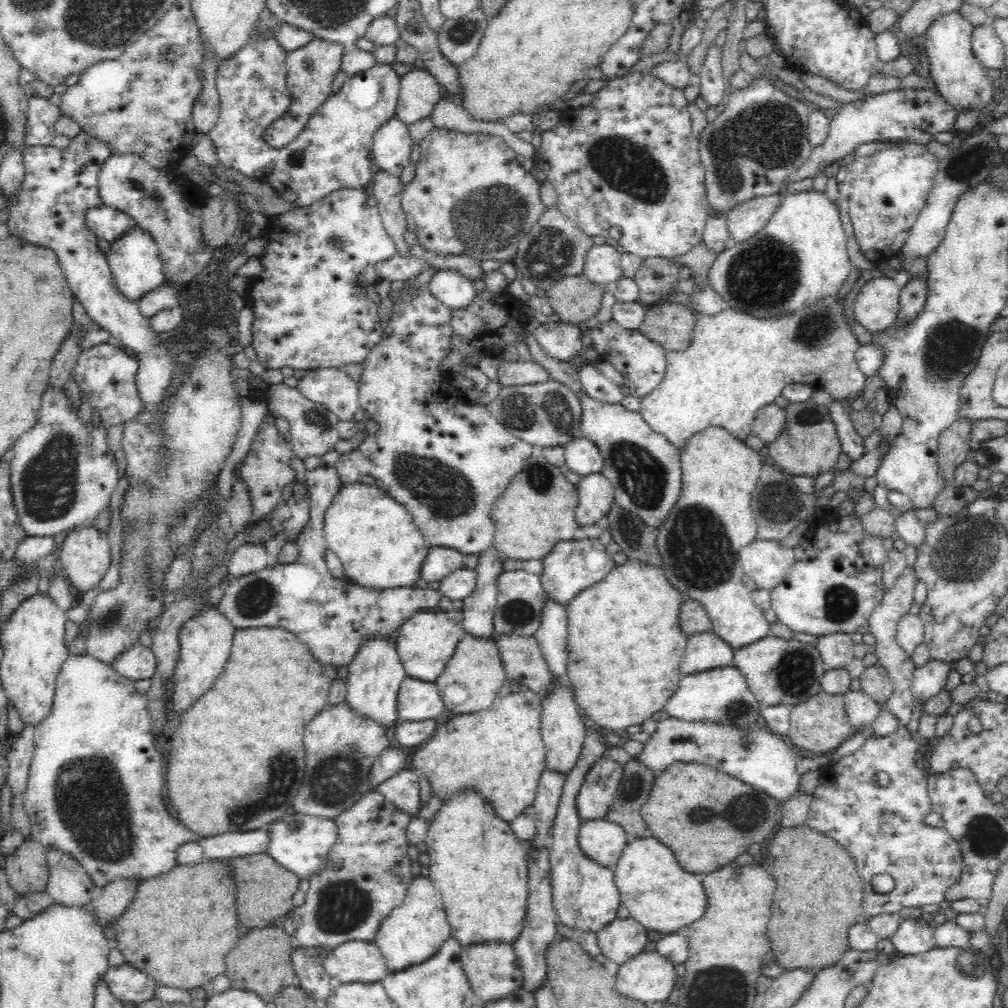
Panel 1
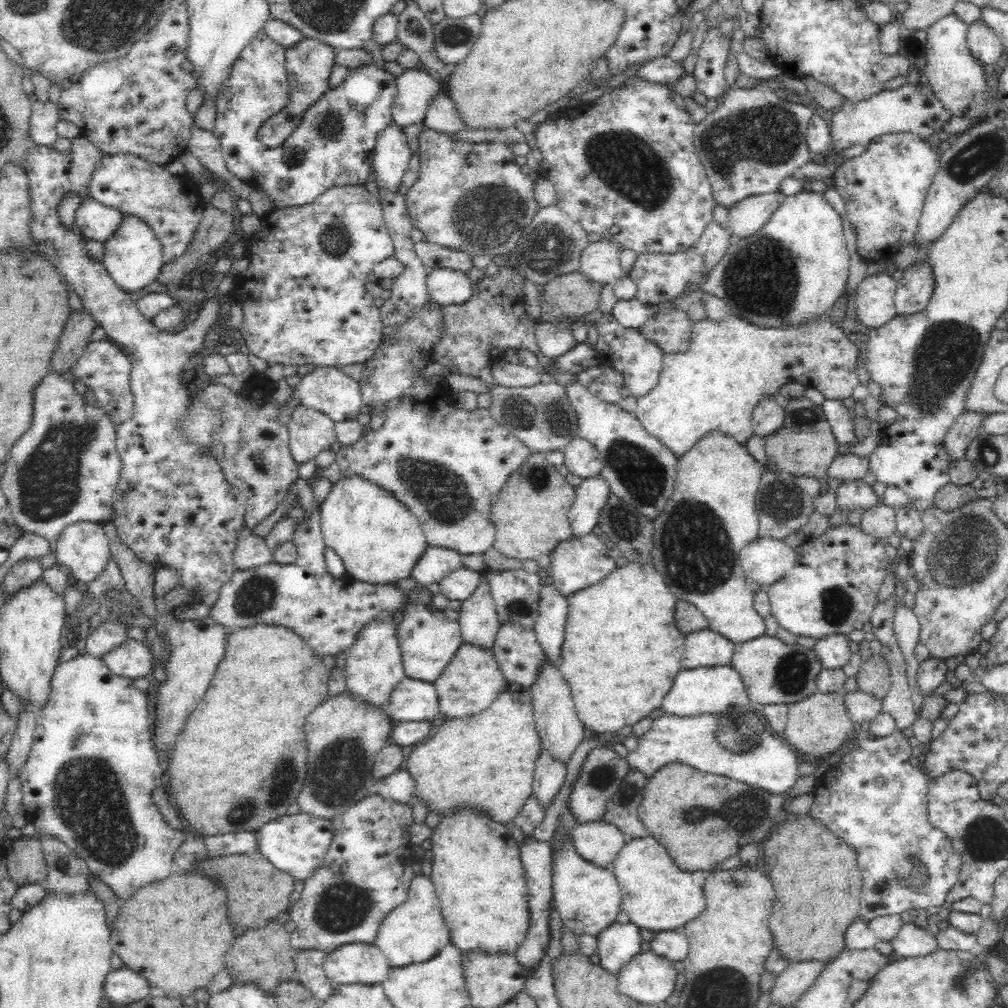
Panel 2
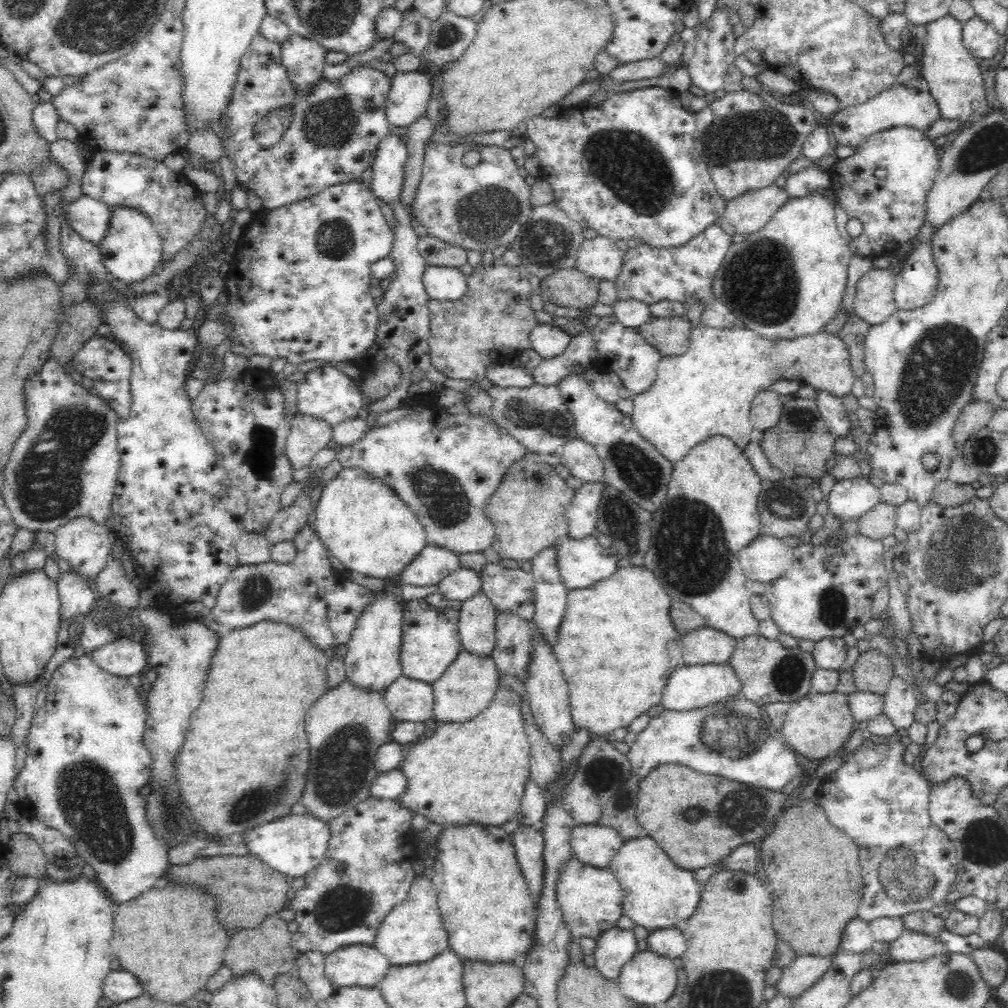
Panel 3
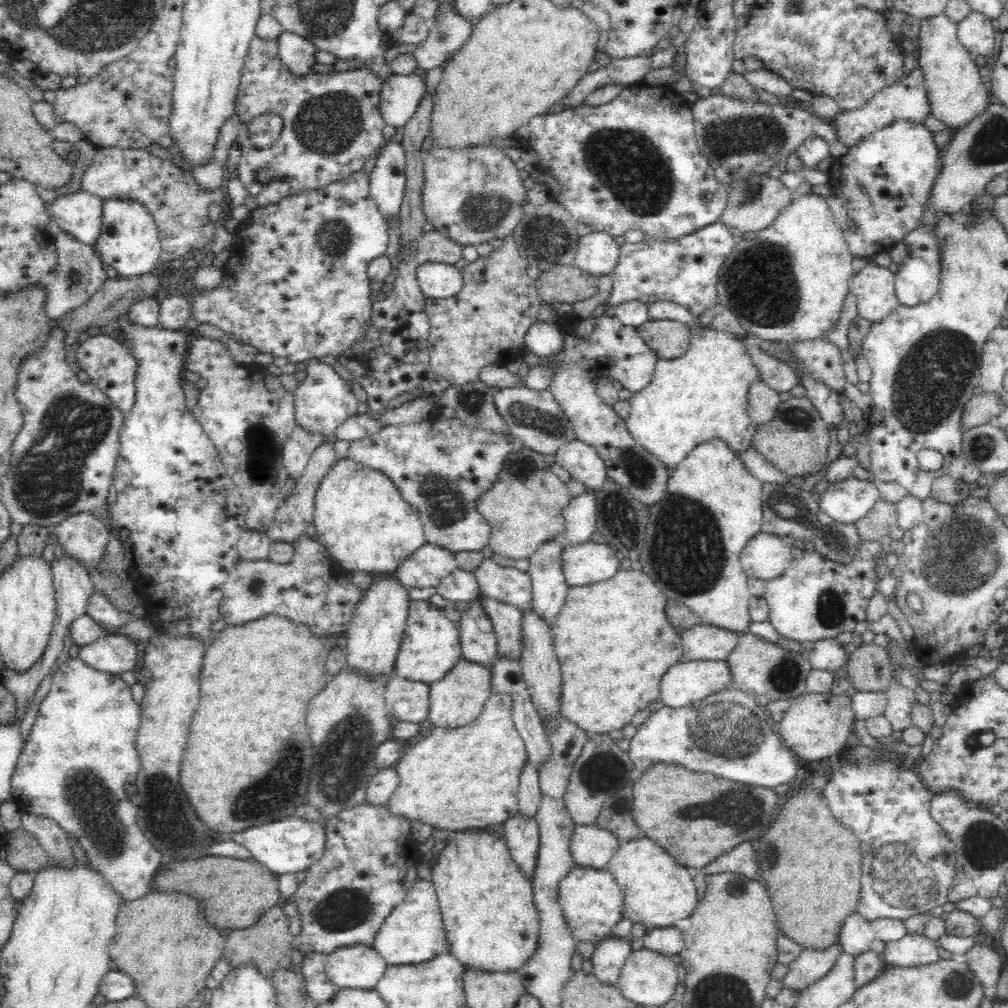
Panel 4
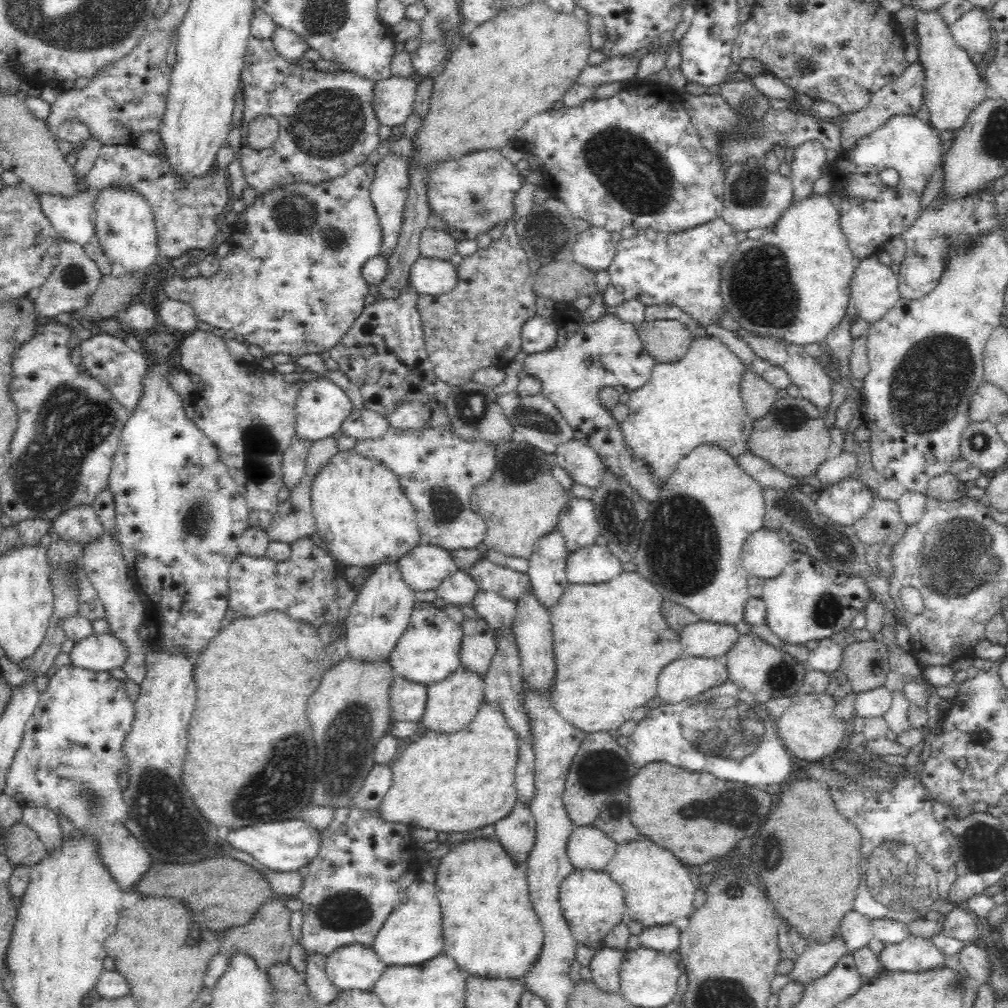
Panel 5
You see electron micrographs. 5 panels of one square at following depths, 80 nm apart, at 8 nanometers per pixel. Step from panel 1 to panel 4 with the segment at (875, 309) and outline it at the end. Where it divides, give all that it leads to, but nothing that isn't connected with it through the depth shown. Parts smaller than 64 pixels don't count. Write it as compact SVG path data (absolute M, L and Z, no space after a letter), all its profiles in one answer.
M872 258L858 274L851 276L849 292L856 299L858 316L871 323L886 318L899 304L895 273L889 267L879 266Z

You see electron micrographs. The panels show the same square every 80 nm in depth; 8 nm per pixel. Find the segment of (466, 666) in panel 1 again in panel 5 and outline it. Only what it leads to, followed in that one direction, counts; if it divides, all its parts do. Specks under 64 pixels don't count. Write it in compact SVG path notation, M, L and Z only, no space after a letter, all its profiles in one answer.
M459 668L448 678L435 682L427 686L426 708L418 720L425 730L440 731L440 733L450 734L464 730L478 712L482 704L482 694L484 694L484 679L482 675L476 675L464 668Z

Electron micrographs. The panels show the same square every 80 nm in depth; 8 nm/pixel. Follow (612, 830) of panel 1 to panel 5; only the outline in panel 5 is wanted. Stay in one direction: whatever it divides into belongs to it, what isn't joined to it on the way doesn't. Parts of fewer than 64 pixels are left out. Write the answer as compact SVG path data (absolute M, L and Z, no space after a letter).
M574 826L568 838L566 854L575 870L605 871L619 844L600 829Z

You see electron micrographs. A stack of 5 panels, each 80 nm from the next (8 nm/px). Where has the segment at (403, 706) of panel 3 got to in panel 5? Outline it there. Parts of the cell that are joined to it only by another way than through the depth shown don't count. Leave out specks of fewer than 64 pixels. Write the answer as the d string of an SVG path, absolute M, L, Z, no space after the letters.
M396 676L389 690L391 720L418 723L426 708L426 692L426 685Z

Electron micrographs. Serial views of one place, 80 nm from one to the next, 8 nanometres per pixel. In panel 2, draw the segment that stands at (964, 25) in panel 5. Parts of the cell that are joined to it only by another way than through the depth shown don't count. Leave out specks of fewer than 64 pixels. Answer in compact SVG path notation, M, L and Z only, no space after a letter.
M976 19L976 22L968 24L966 42L974 59L982 65L995 65L1002 56L1002 41L994 30L981 19Z

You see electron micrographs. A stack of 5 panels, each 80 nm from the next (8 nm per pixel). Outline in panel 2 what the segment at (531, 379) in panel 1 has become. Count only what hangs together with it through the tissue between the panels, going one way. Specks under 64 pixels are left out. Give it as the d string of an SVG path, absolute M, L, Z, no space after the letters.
M498 360L490 366L494 384L505 387L534 386L543 381L539 370L522 366L522 363L511 364Z

